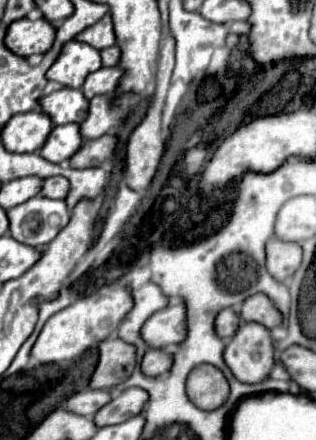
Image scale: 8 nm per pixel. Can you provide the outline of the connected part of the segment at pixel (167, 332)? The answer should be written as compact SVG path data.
M175 300L163 310L155 312L141 330L149 348L165 348L185 340L185 302Z

